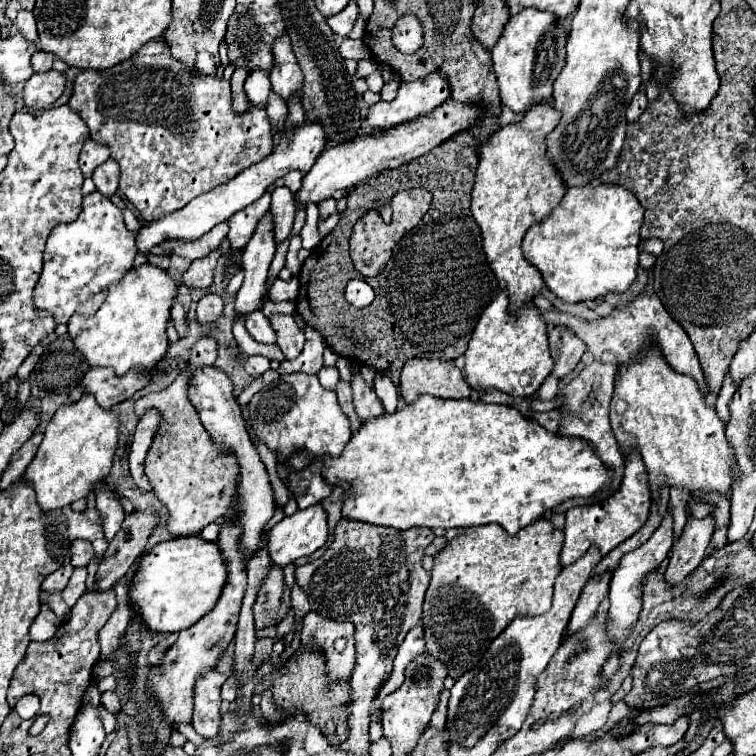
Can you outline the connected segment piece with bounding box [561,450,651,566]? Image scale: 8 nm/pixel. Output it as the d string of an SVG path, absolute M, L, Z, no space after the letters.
M637 450L624 455L627 460L625 466L625 476L621 482L619 492L615 492L609 500L591 504L591 506L577 506L567 510L565 518L565 542L561 550L561 566L573 564L577 558L581 558L589 546L597 546L601 556L609 554L613 548L617 548L621 542L631 538L649 518L649 506L651 506L651 490L647 484L647 472L645 465L641 462L641 456Z

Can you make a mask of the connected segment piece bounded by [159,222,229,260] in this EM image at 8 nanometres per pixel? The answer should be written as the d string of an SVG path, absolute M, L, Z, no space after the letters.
M221 222L217 226L213 226L205 236L197 238L197 240L191 240L191 242L177 242L173 238L169 238L167 242L161 242L159 246L169 250L171 254L177 254L181 258L187 258L187 260L197 260L197 258L203 258L207 256L211 250L215 250L221 240L227 236L227 222Z

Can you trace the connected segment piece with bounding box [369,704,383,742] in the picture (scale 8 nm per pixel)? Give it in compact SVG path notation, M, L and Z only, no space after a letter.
M373 704L373 706L371 706L371 728L369 728L371 742L377 742L377 740L383 736L383 732L381 732L381 724L377 722L377 710L379 710L379 706Z

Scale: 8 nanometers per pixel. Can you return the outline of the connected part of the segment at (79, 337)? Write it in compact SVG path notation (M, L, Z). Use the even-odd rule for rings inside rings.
M141 264L139 268L129 270L123 280L109 288L109 296L95 316L73 316L67 322L75 348L89 366L109 366L119 376L129 370L149 372L167 352L169 340L165 328L177 288L179 282L175 282L165 270L151 264Z

